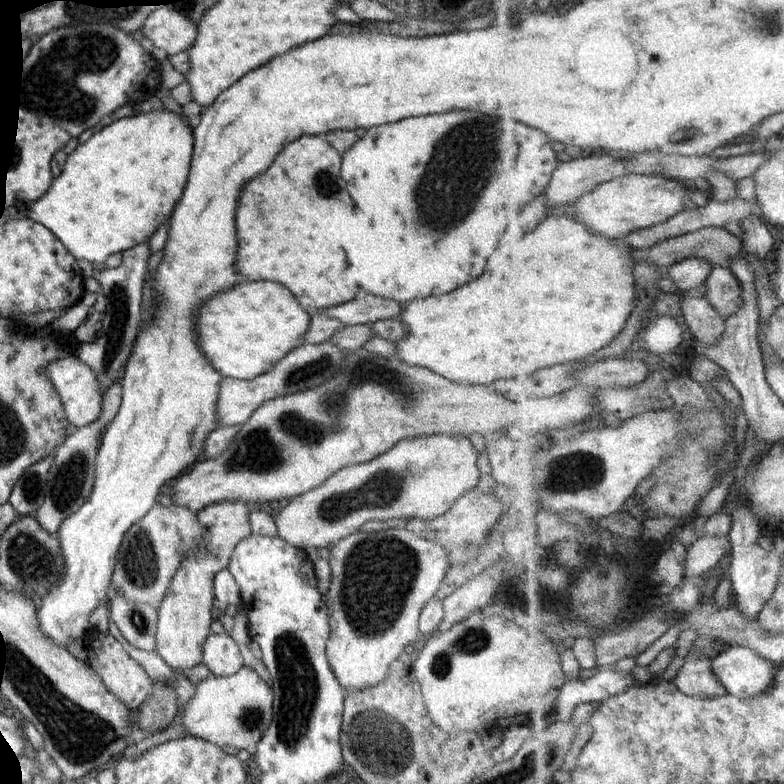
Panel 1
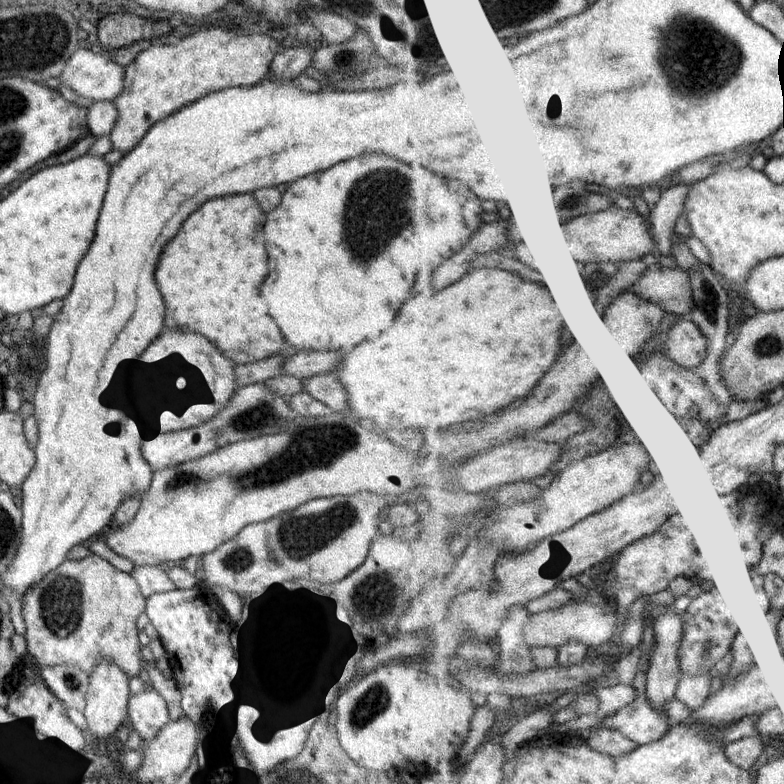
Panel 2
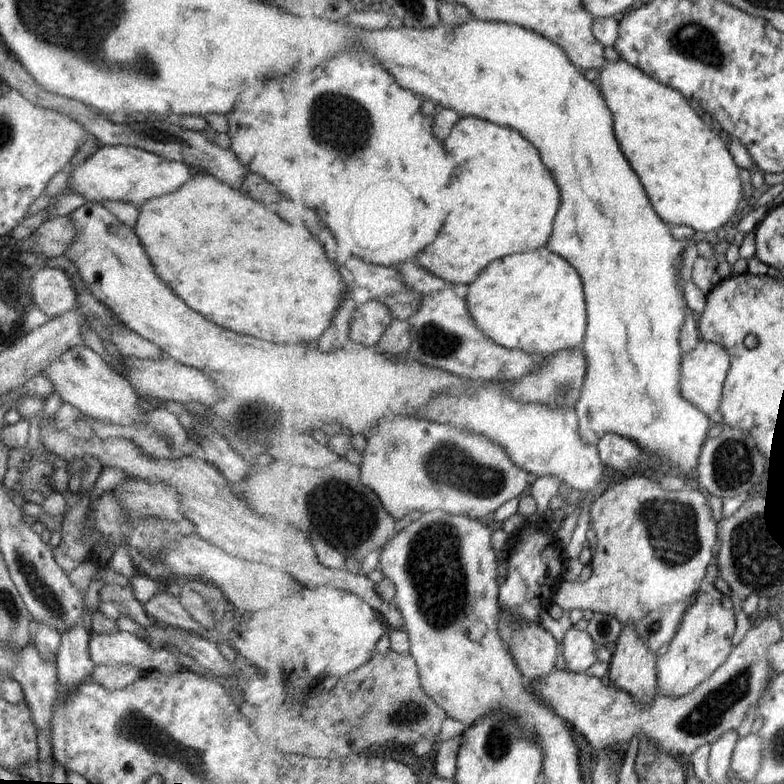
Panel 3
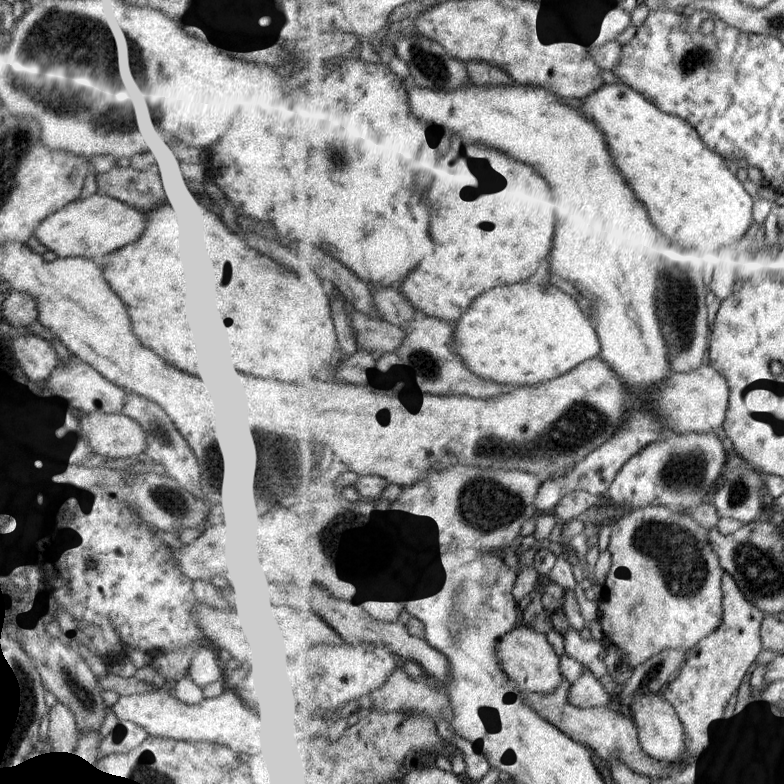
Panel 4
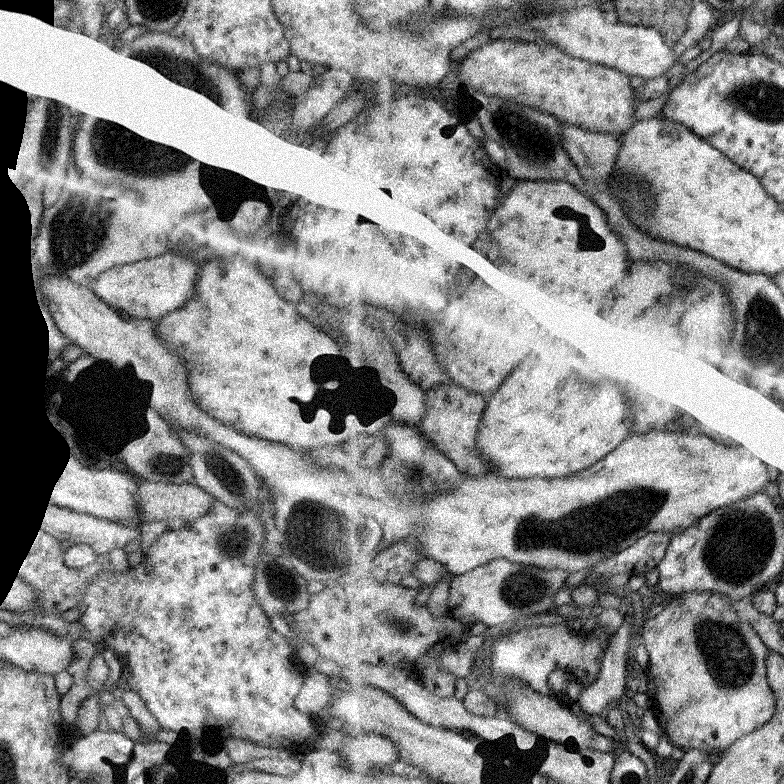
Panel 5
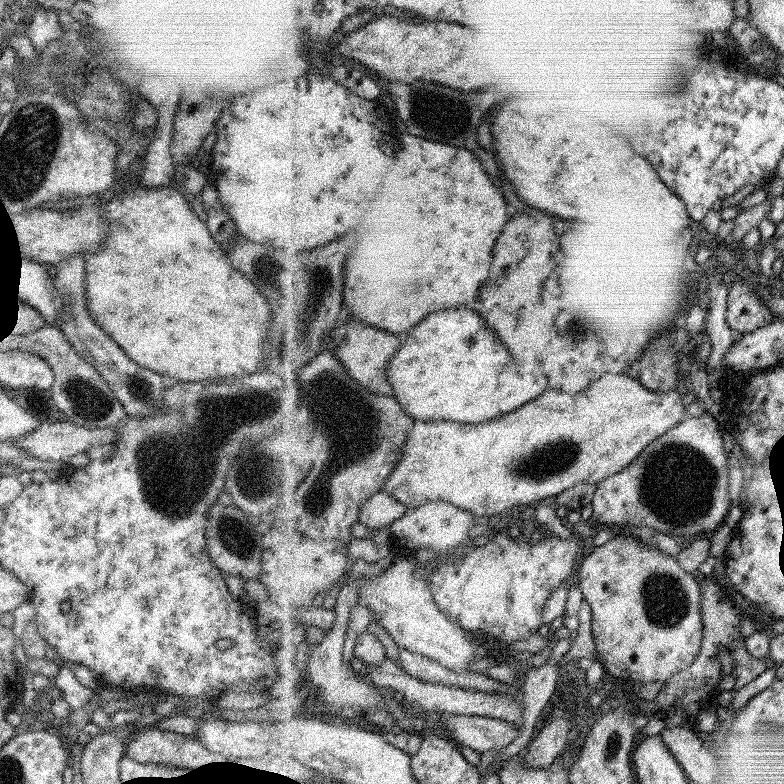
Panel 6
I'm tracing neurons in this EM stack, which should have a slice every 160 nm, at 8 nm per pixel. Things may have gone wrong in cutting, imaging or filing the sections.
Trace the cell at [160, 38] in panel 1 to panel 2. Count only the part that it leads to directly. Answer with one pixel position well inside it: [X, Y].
[92, 76]

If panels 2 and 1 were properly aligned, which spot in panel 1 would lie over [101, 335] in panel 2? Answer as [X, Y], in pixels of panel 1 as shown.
[190, 283]

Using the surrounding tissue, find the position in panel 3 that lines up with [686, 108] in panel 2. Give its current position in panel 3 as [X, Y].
[72, 46]

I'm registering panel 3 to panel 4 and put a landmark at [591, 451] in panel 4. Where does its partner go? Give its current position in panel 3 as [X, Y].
[574, 426]

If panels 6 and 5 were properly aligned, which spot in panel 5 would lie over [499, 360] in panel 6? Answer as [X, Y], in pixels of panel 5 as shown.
[561, 424]

